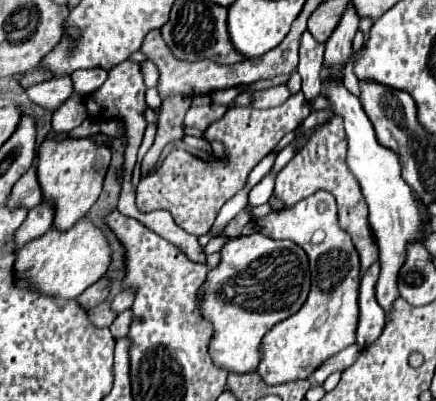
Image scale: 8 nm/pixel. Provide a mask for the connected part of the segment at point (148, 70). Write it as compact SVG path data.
M142 61L140 63L140 71L144 75L144 83L156 87L156 81L158 81L158 69L156 69L156 65L152 61Z

